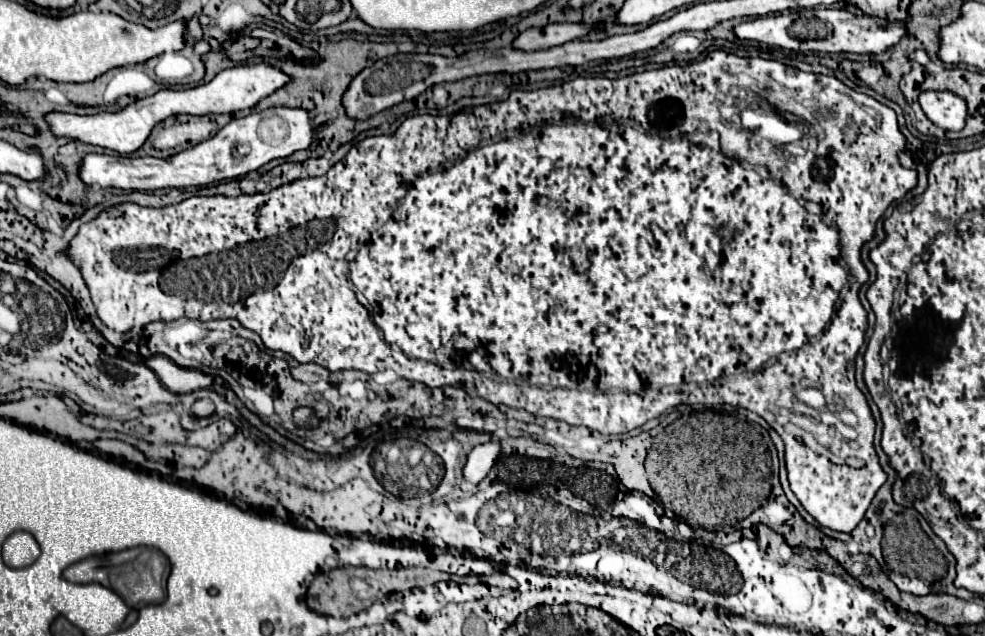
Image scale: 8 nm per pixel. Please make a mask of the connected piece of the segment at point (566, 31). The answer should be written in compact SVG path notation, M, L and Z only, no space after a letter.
M553 23L545 25L541 29L527 29L521 35L517 35L511 43L513 49L521 51L543 51L549 47L563 45L573 39L581 39L591 31L591 27L579 25L579 23Z

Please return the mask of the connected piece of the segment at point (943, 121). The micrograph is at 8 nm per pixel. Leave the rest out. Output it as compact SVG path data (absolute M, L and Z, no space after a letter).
M923 91L919 103L925 115L943 129L959 131L965 125L965 101L949 91Z

